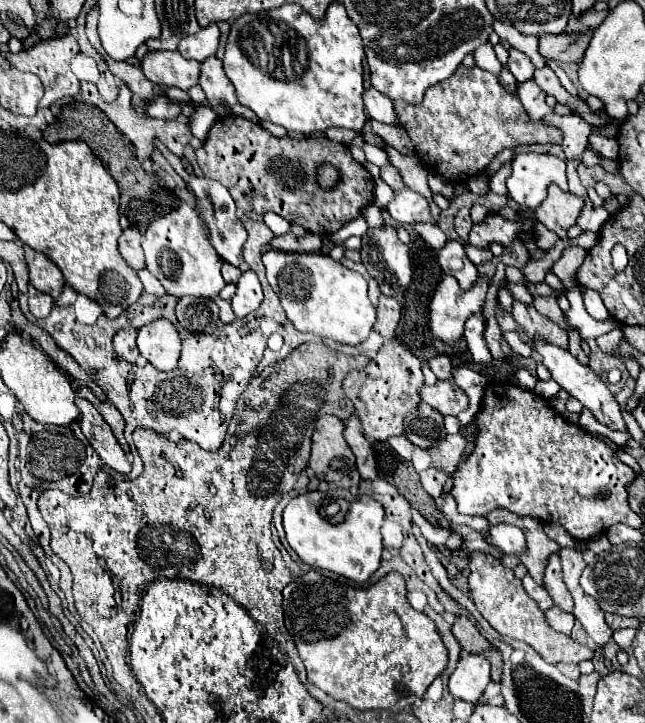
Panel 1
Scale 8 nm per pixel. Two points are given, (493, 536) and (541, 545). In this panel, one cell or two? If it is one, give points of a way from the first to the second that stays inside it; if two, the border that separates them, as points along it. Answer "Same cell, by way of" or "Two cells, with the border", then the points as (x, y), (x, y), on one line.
Two cells, with the border (490, 523), (493, 525), (501, 523), (511, 524), (517, 526), (519, 531), (524, 533), (525, 552), (521, 553), (519, 557)

